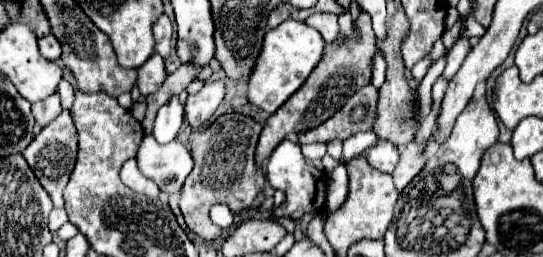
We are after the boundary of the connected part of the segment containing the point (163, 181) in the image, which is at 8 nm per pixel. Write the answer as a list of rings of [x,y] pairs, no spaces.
[[[144,135],[136,161],[140,171],[148,179],[154,179],[160,191],[166,195],[178,193],[194,167],[190,151],[180,141],[160,145],[154,135]]]

